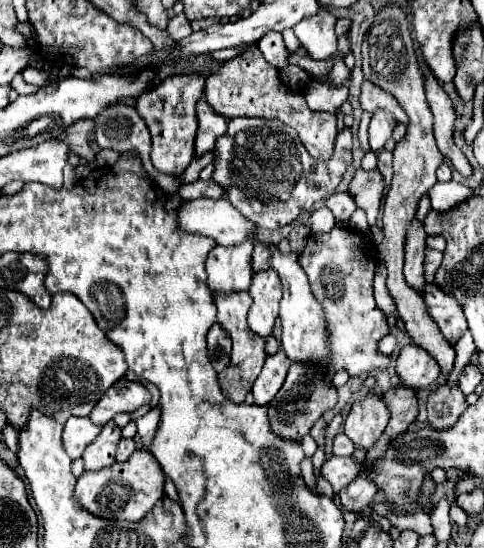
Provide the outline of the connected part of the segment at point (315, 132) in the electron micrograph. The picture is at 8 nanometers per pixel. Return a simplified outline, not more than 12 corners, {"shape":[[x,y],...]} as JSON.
{"shape":[[260,49],[208,75],[226,119],[278,119],[312,159],[332,157],[336,115],[312,111]]}

